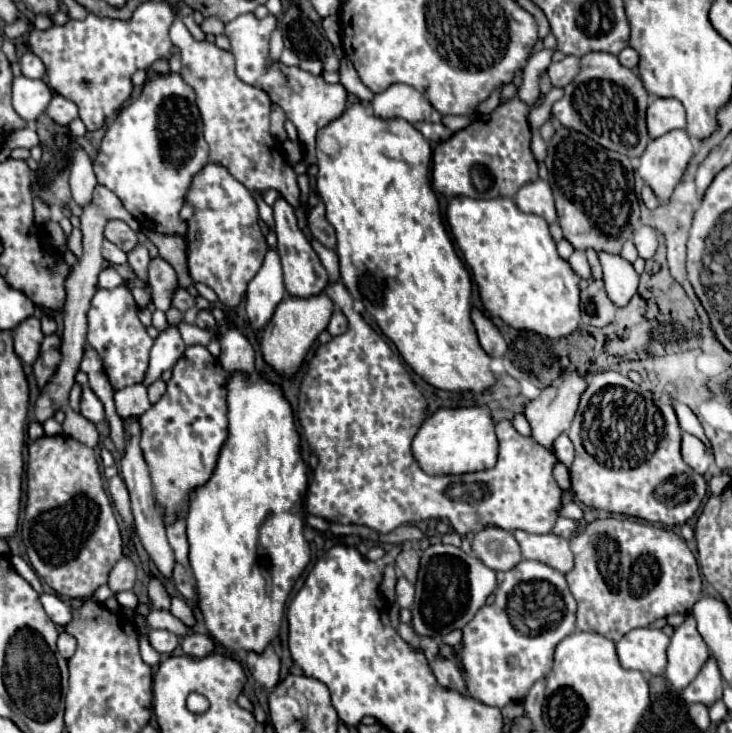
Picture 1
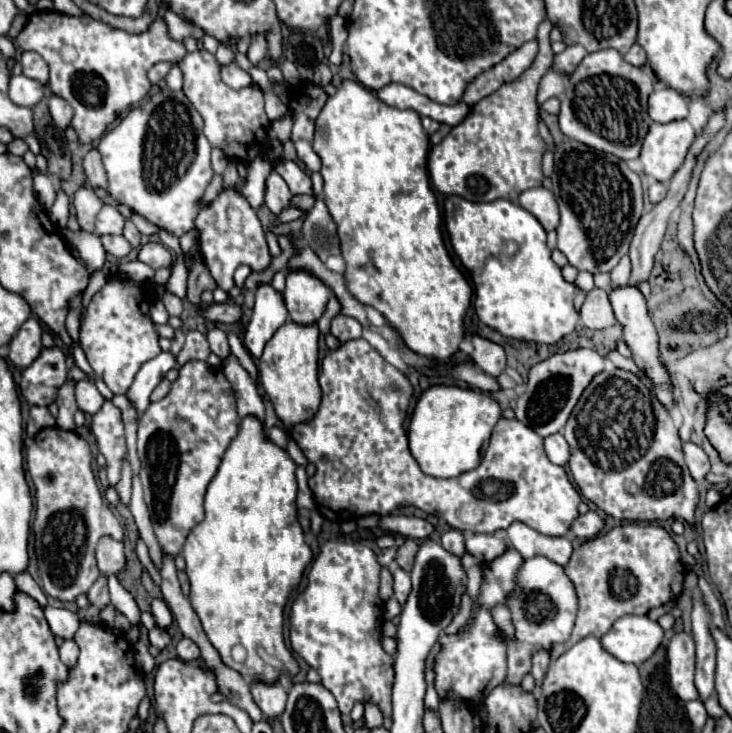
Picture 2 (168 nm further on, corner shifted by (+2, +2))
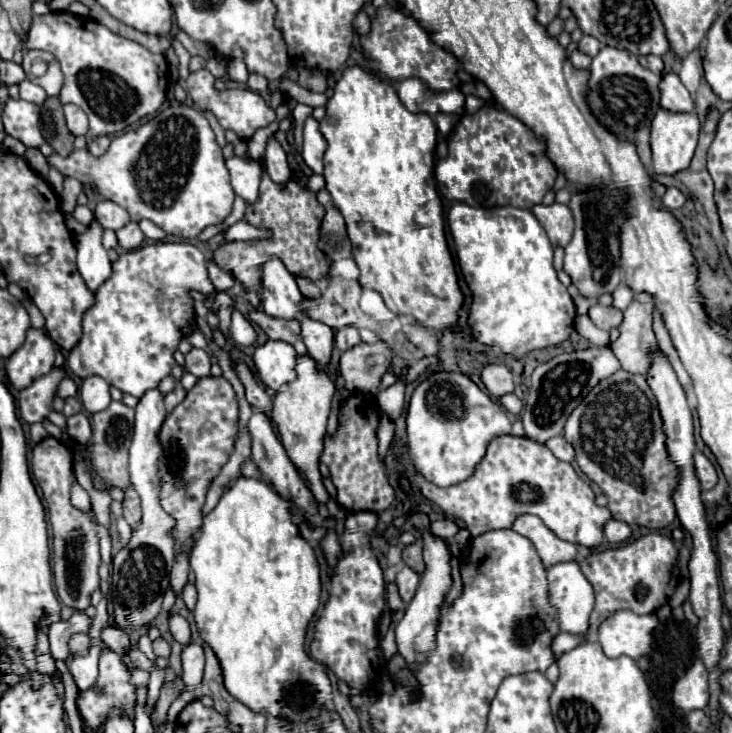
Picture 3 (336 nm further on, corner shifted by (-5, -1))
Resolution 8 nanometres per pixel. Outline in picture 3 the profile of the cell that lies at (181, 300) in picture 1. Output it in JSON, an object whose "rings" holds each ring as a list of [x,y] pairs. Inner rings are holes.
{"rings":[[[252,309],[248,313],[248,319],[252,323],[256,323],[270,339],[272,337],[284,337],[284,341],[294,343],[300,337],[300,323],[296,319],[280,319],[280,317],[272,317],[266,315],[260,309]]]}

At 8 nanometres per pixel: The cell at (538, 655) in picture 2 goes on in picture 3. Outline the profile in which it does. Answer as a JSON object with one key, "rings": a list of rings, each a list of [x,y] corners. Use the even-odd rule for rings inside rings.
{"rings":[[[558,633],[554,639],[552,639],[552,655],[554,659],[558,659],[564,651],[570,651],[574,649],[576,645],[580,645],[580,635],[568,635],[568,633]]]}

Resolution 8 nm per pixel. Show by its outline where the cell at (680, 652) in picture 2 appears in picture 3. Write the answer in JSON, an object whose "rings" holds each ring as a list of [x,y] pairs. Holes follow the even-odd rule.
{"rings":[[[698,657],[684,673],[684,677],[676,681],[672,691],[672,701],[674,701],[674,707],[684,713],[694,709],[708,709],[708,701],[710,701],[708,671]]]}

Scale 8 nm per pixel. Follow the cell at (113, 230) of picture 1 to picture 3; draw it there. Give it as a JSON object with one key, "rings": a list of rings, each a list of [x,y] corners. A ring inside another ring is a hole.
{"rings":[[[100,201],[96,205],[94,217],[100,221],[100,225],[104,229],[112,229],[112,231],[118,231],[118,229],[122,229],[124,225],[130,223],[128,211],[122,209],[120,205],[116,205],[114,201]]]}

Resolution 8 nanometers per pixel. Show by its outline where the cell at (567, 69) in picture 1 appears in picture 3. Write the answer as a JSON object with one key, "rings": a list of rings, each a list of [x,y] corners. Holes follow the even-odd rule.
{"rings":[[[584,35],[584,37],[580,39],[580,43],[578,43],[578,51],[580,51],[580,53],[584,53],[584,55],[594,57],[594,55],[600,51],[600,41],[596,41],[594,37]]]}

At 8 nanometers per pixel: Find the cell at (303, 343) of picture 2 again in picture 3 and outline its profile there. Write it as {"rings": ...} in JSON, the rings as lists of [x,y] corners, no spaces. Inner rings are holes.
{"rings":[[[298,355],[294,371],[296,371],[296,379],[282,385],[276,391],[272,419],[278,425],[278,433],[280,433],[282,445],[286,449],[290,461],[306,473],[314,497],[320,503],[326,503],[330,499],[330,495],[326,493],[326,489],[322,485],[322,475],[318,471],[318,457],[322,453],[322,439],[326,433],[330,409],[332,409],[334,383],[326,375],[326,371],[318,369],[318,363],[310,355]]]}

